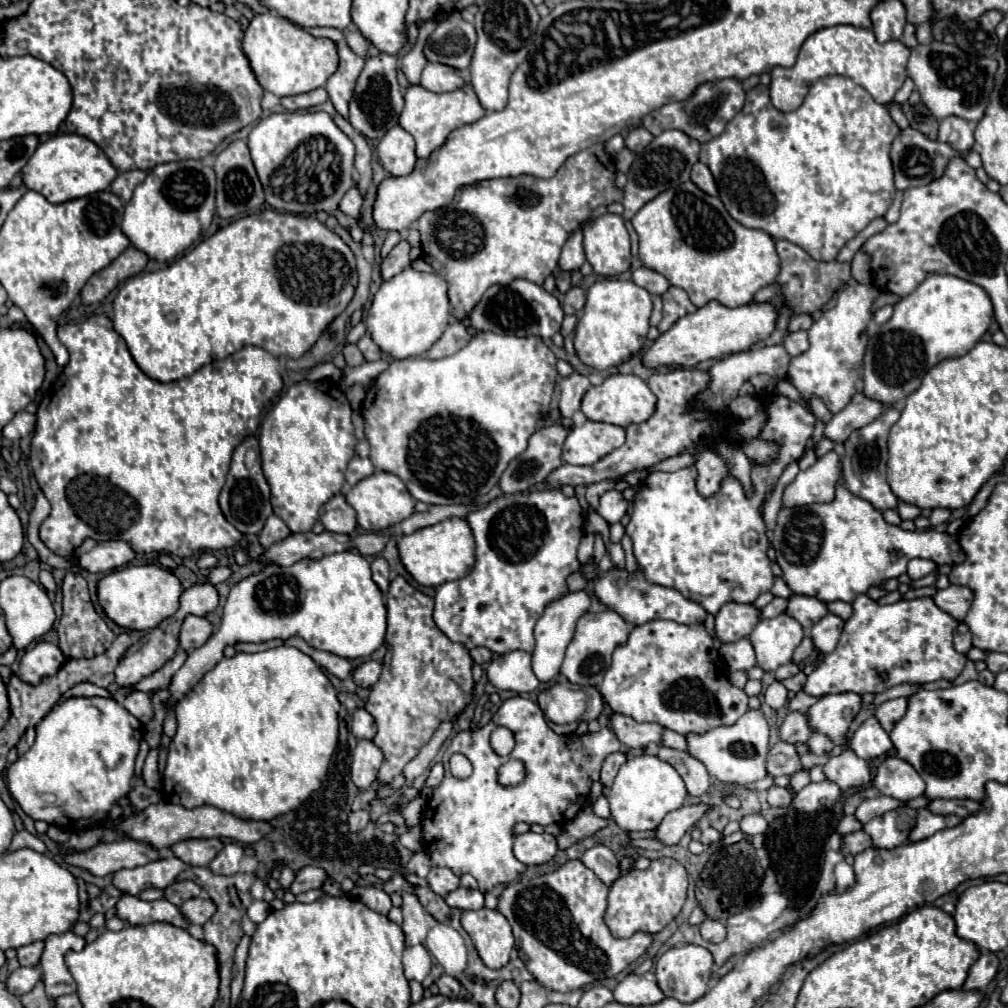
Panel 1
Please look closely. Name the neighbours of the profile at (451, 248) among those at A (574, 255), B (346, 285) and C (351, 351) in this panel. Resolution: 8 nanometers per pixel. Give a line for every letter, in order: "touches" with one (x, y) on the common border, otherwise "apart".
A: touches (565, 242)
B: apart
C: apart

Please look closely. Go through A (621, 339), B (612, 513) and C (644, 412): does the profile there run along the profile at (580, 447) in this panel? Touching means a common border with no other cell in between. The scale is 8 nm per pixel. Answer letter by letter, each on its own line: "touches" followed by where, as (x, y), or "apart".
A: apart
B: apart
C: touches (606, 422)

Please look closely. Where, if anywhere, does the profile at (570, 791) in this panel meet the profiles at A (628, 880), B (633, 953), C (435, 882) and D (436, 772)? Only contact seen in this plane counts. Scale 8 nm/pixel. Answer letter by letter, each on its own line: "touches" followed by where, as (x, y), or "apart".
A: apart
B: touches (514, 881)
C: touches (448, 868)
D: touches (440, 782)

